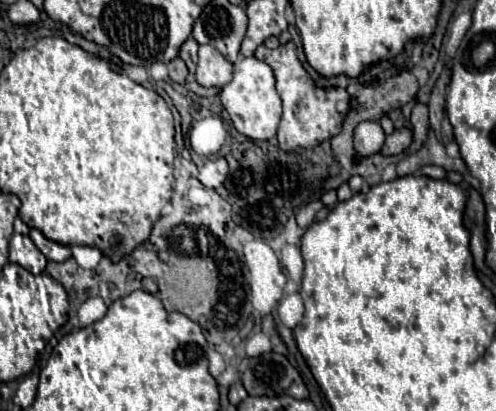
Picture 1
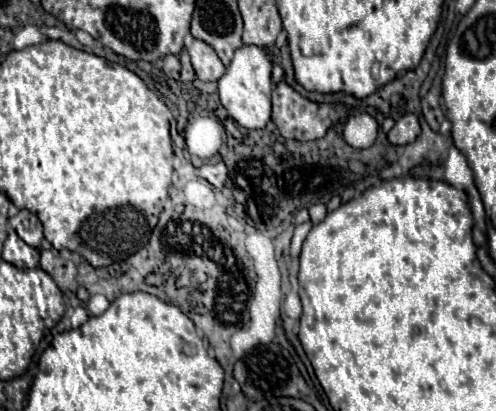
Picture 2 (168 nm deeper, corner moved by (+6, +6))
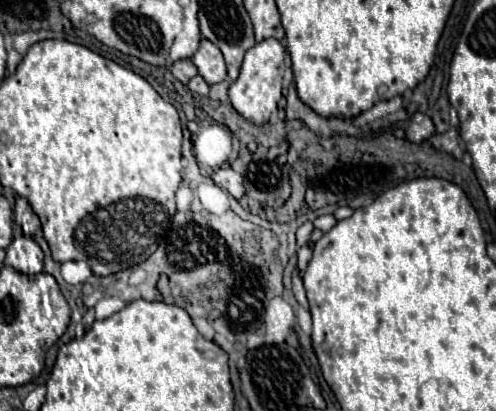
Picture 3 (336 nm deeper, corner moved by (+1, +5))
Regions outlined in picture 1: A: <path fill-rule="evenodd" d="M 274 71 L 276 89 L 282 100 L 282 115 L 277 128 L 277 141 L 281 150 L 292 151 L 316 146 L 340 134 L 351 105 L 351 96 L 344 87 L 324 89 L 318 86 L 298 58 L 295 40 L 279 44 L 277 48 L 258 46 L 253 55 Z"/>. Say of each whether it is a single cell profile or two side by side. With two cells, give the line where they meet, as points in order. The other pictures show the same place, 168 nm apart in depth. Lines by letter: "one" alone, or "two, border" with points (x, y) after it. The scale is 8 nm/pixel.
A: one

